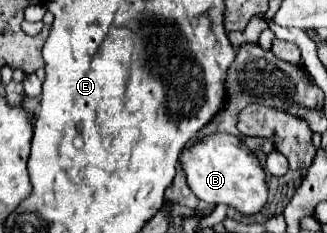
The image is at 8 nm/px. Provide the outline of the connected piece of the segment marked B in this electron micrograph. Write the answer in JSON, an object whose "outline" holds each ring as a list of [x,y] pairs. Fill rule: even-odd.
{"outline":[[[211,134],[191,146],[185,146],[181,152],[181,166],[191,192],[207,204],[227,204],[229,208],[251,216],[259,212],[267,200],[265,170],[239,136]]]}

